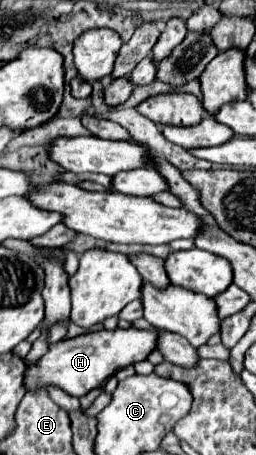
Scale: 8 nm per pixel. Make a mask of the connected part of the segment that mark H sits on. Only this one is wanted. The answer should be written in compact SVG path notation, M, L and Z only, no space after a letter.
M135 327L115 329L115 331L93 331L81 337L65 339L49 345L49 351L37 361L37 365L27 367L25 387L47 387L57 385L73 397L87 395L91 389L103 387L103 383L127 365L135 365L149 357L157 343L157 331L141 331Z

